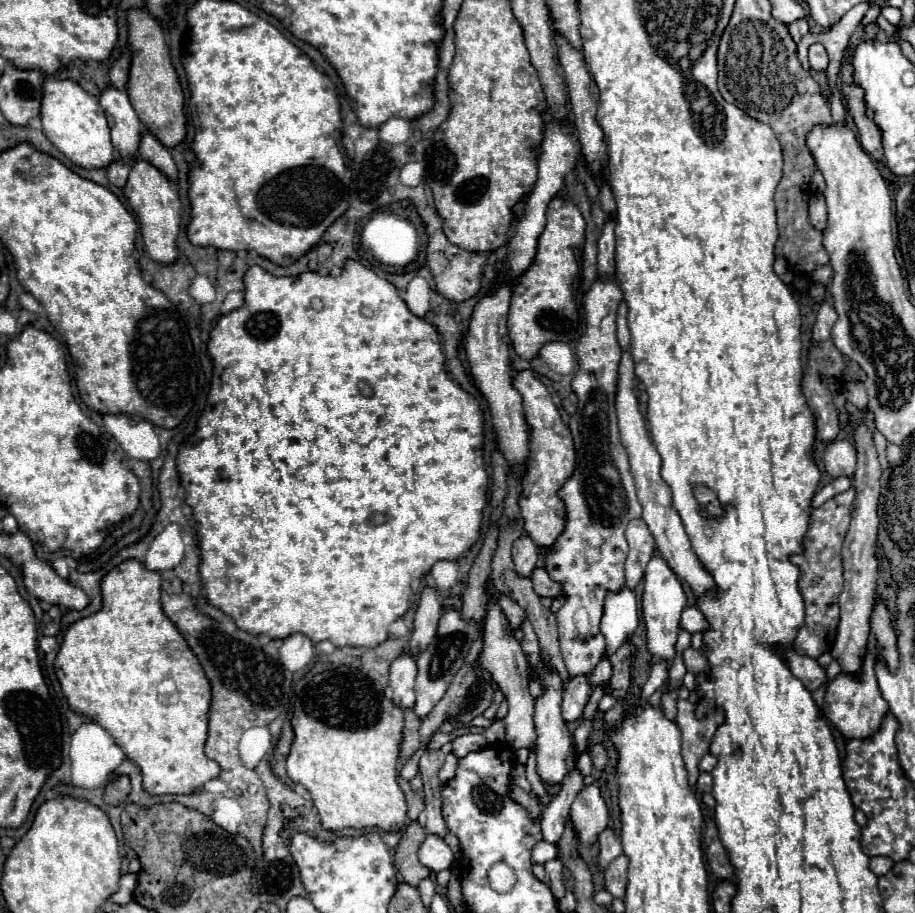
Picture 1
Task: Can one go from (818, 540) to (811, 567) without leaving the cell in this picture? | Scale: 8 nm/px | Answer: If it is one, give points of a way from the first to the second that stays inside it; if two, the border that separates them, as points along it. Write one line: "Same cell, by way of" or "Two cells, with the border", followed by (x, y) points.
Same cell, by way of (811, 554)

